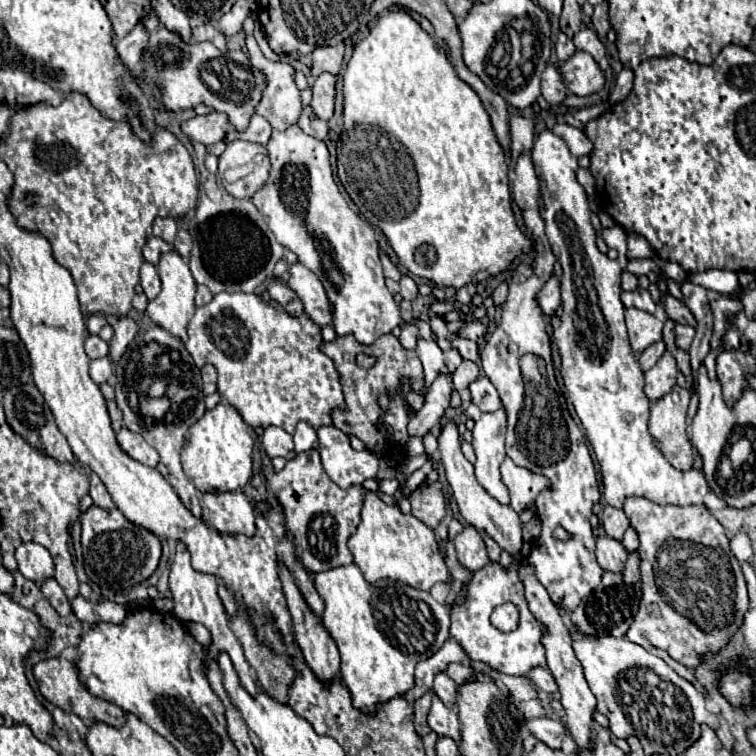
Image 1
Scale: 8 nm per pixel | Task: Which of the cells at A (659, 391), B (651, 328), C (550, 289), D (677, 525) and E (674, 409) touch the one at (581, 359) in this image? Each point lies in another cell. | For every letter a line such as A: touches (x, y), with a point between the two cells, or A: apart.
A: touches (643, 389)
B: touches (628, 334)
C: touches (560, 291)
D: touches (660, 504)
E: touches (659, 449)

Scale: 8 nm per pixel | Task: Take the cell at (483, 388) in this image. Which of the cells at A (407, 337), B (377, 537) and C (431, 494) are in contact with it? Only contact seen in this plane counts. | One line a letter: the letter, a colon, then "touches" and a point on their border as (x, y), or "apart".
A: apart
B: apart
C: apart

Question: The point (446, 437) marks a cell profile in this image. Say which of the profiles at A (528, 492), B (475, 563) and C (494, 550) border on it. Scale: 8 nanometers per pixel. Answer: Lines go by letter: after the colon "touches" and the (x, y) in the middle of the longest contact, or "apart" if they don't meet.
A: touches (513, 509)
B: touches (471, 525)
C: touches (492, 538)

